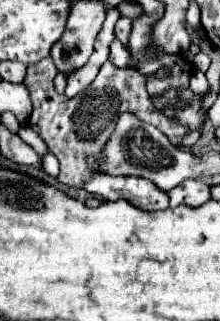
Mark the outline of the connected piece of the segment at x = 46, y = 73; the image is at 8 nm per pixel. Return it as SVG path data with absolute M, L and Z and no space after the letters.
M41 59L39 63L31 65L27 69L25 85L29 87L31 101L33 101L33 111L29 117L29 127L41 135L49 151L59 159L60 172L58 180L61 185L67 187L81 187L85 179L93 175L93 171L83 171L85 169L85 157L87 155L97 155L101 147L107 143L113 125L117 117L123 111L137 113L141 121L147 121L155 127L159 127L173 145L179 145L185 129L175 125L171 119L161 115L159 111L153 109L151 99L145 89L145 75L141 75L137 69L117 69L113 63L103 63L97 79L89 85L87 91L77 95L75 99L67 99L65 95L57 95L53 87L55 79L55 65L53 59Z

